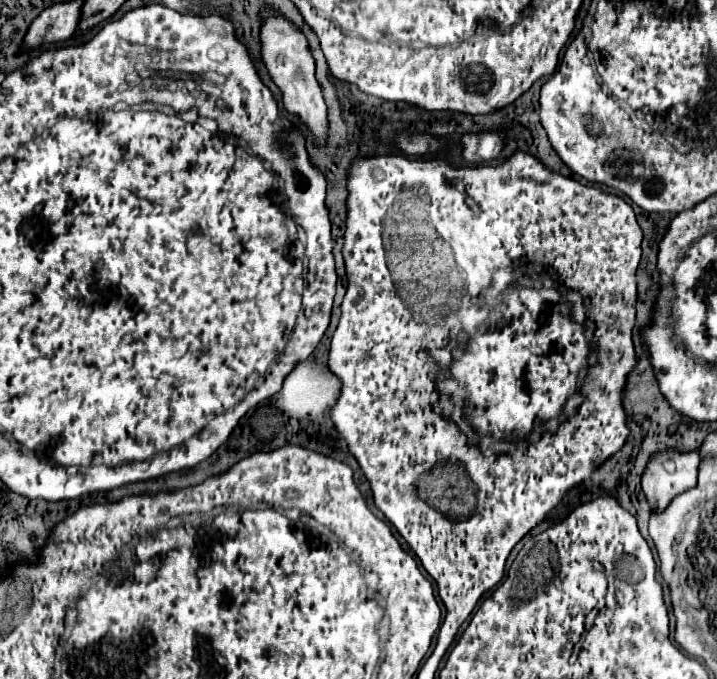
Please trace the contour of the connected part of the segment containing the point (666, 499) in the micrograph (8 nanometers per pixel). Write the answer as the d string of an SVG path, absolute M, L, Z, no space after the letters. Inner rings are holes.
M699 448L689 452L661 450L659 454L651 454L641 482L651 508L663 510L677 494L693 488L697 484L699 462L701 462ZM669 454L675 454L675 472L667 472L663 466L663 460Z

